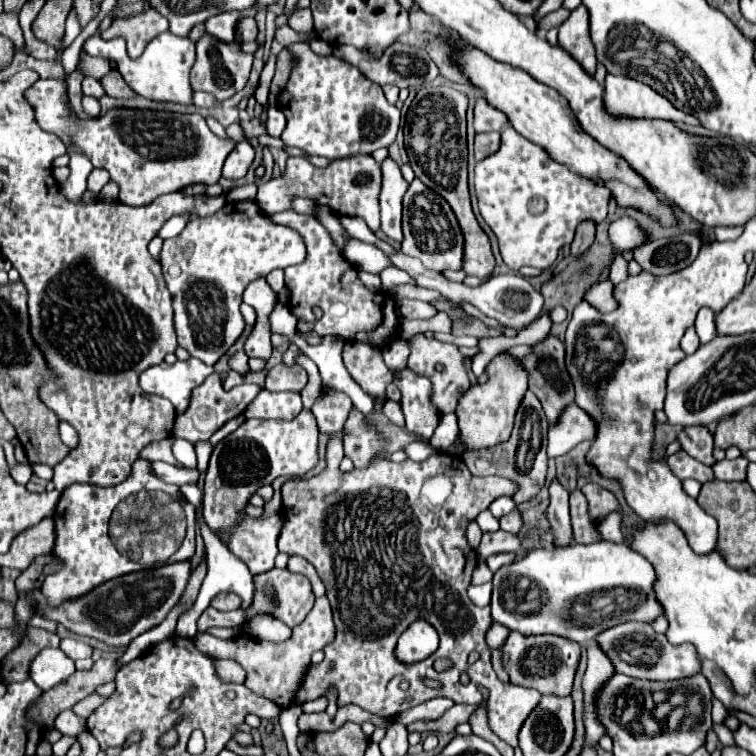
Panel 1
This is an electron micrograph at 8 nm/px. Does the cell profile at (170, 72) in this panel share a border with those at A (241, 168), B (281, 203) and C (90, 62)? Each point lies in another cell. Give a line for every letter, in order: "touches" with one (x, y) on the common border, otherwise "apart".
A: apart
B: apart
C: touches (98, 56)

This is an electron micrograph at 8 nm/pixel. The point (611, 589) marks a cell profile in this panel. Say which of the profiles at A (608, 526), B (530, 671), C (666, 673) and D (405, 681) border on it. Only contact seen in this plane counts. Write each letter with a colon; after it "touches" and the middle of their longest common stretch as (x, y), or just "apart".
A: touches (615, 542)
B: touches (545, 634)
C: touches (620, 623)
D: touches (490, 613)

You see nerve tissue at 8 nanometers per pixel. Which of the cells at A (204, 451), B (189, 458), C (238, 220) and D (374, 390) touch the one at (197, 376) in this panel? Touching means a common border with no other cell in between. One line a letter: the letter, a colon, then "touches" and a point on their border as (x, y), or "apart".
A: apart
B: apart
C: touches (202, 361)
D: apart

